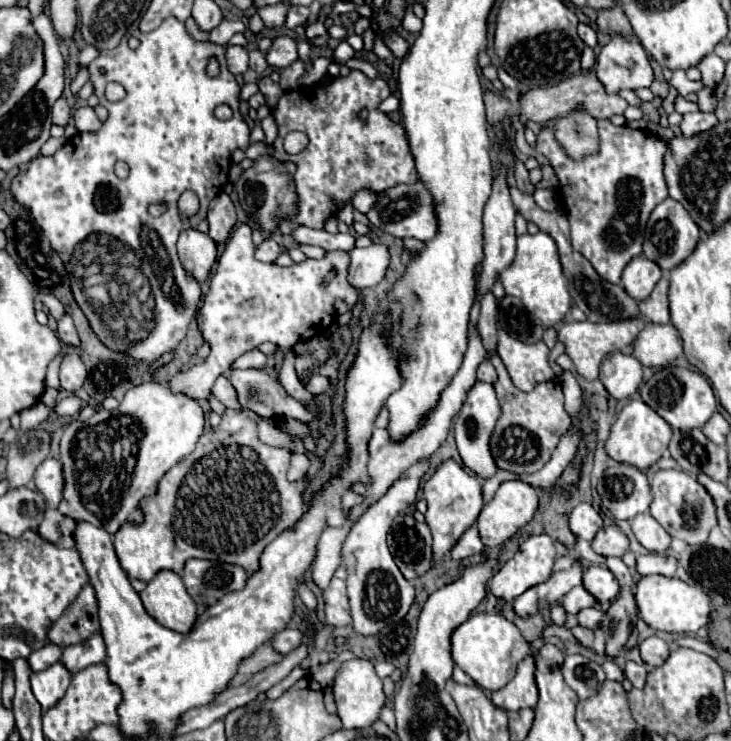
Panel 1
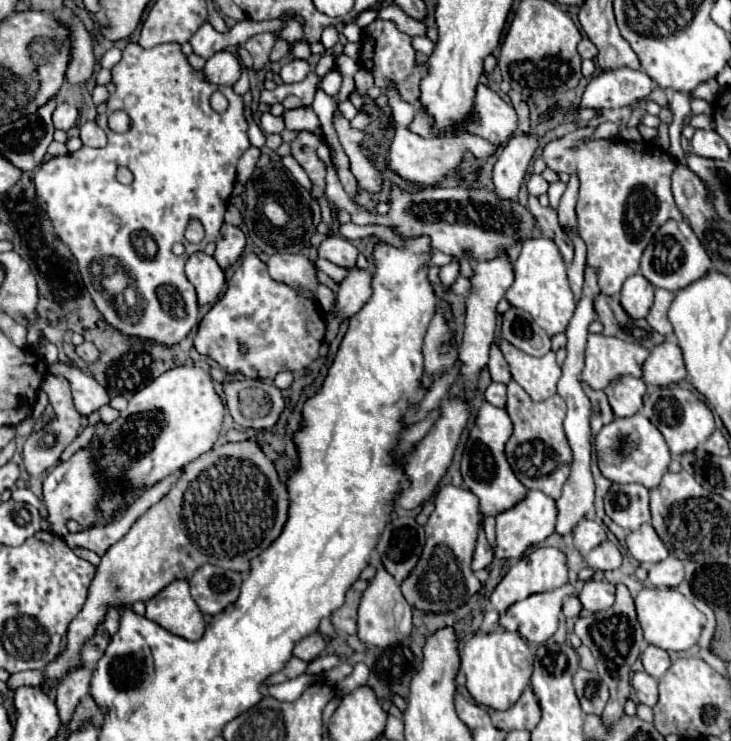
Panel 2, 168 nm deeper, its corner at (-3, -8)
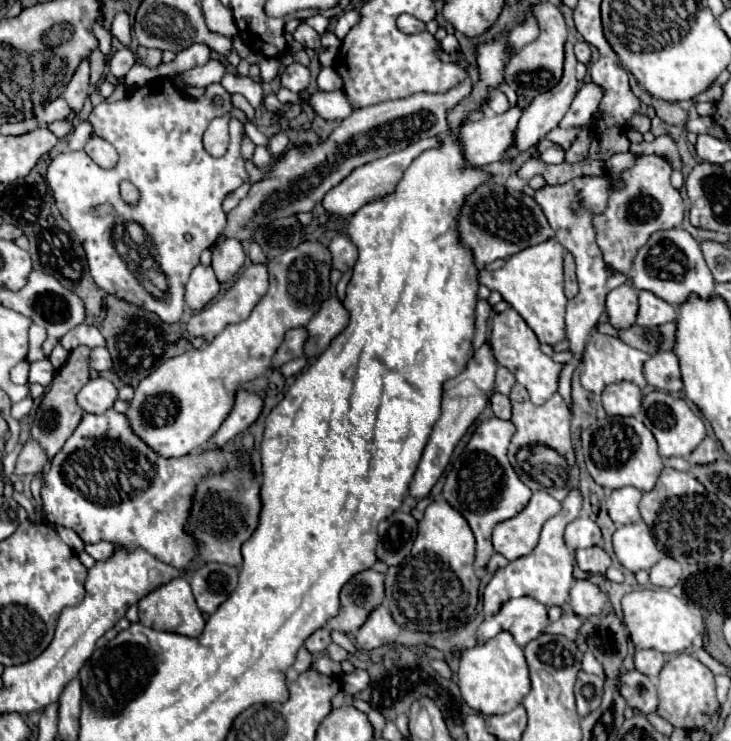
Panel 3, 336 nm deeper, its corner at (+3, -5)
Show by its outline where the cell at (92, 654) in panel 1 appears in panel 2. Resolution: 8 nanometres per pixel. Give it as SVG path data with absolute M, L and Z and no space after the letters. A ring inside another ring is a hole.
M76 666L58 684L56 704L58 704L58 712L60 712L62 724L66 720L70 720L78 700L88 694L90 680L92 680L92 668L90 666Z

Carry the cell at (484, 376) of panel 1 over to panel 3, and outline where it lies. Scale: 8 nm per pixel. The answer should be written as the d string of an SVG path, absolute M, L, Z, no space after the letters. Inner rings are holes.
M494 393L490 399L490 405L492 405L492 411L498 419L510 419L512 417L512 405L510 405L510 399L506 395Z

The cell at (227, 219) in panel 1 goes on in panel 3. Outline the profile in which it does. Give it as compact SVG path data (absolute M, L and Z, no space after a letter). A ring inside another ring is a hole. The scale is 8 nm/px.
M226 239L220 247L212 251L212 269L220 283L228 283L236 277L236 273L244 267L246 255L242 251L242 243L236 239Z

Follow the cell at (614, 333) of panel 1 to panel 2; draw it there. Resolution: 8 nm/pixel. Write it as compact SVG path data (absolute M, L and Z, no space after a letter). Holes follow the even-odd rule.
M588 334L582 380L594 390L604 390L606 384L618 376L642 376L642 362L646 356L648 350L640 344L628 344L620 338L602 334Z

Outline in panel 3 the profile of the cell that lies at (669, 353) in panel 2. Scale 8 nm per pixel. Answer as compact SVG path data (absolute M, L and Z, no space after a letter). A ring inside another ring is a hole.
M674 351L652 355L644 365L644 375L648 385L652 385L658 391L678 393L682 389L678 357L674 355Z

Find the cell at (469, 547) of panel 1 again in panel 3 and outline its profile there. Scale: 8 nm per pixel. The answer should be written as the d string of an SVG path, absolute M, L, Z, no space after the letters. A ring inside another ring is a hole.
M490 417L488 421L480 423L474 431L470 443L466 445L461 457L454 461L450 473L446 475L442 495L444 499L468 521L474 537L476 537L476 569L484 569L490 557L494 555L492 547L492 529L518 515L530 501L532 491L520 481L520 477L514 473L510 461L508 461L508 445L512 435L516 433L514 425L510 421L502 421L496 417Z

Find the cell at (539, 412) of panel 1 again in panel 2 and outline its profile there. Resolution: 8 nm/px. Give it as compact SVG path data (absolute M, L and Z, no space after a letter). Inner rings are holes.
M510 380L506 412L514 424L514 432L506 442L506 458L512 472L526 488L540 490L546 496L558 500L558 496L562 494L562 484L570 474L570 460L572 460L572 452L562 430L562 422L566 416L564 402L558 396L552 396L542 402L534 402L524 392L522 386Z

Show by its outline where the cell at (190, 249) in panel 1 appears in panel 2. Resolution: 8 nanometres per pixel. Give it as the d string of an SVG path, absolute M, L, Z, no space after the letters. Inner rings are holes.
M194 252L186 262L186 276L194 284L198 294L198 304L210 304L218 298L224 288L226 276L224 270L218 266L214 256L204 252Z

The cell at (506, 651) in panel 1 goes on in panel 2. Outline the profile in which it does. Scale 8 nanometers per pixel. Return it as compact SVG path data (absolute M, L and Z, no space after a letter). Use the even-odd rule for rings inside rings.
M478 632L462 648L460 670L466 676L466 688L470 696L478 704L490 706L494 710L506 710L518 700L518 696L530 684L532 664L534 654L516 632Z

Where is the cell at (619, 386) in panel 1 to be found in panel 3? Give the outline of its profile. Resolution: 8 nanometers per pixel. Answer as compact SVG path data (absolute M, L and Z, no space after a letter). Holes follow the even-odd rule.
M630 381L612 383L602 393L602 405L608 415L622 415L622 417L638 415L642 405L642 391L638 385Z

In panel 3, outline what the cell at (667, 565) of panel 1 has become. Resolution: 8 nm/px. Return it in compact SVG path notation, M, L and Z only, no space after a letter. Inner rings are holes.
M664 557L650 569L650 583L654 587L670 589L680 581L680 575L682 575L680 563L674 561L672 557Z

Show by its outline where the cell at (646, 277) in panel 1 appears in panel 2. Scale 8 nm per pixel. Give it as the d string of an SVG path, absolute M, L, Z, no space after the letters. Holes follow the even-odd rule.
M634 274L626 278L620 292L620 304L626 308L630 316L644 318L652 302L654 302L654 286L642 274Z

